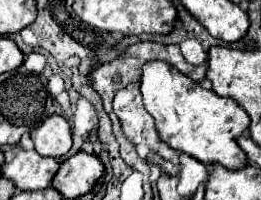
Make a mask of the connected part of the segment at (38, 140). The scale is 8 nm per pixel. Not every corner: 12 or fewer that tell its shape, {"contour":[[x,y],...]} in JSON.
{"contour":[[61,115],[31,133],[39,155],[63,157],[71,129]]}

